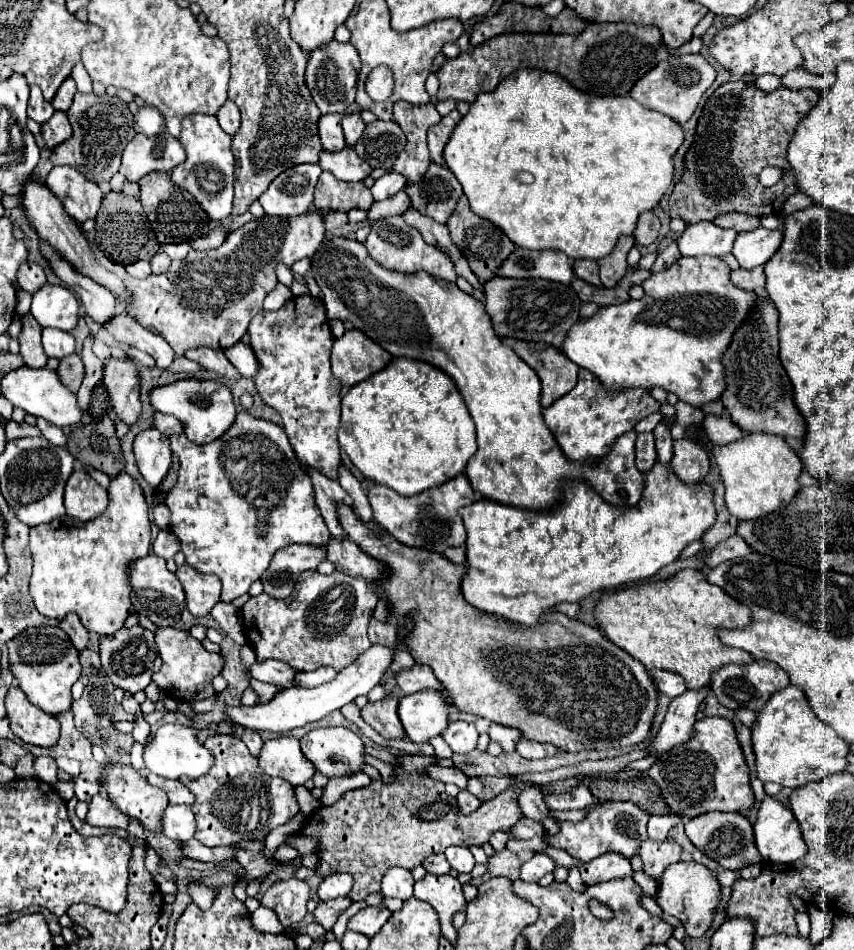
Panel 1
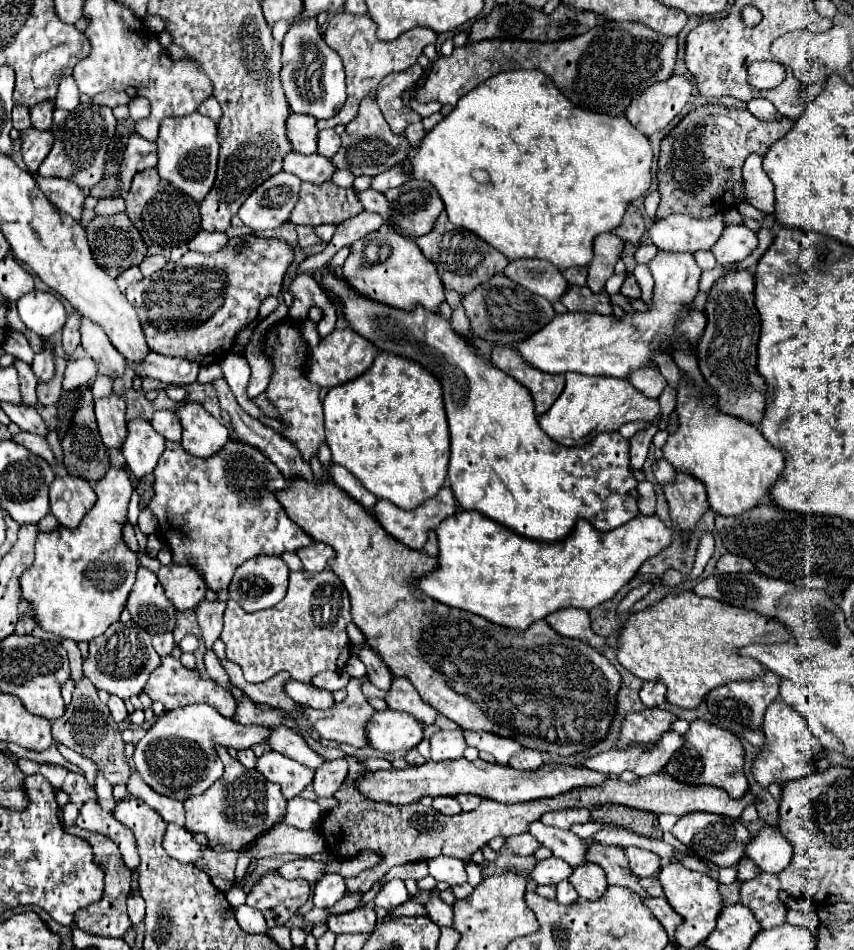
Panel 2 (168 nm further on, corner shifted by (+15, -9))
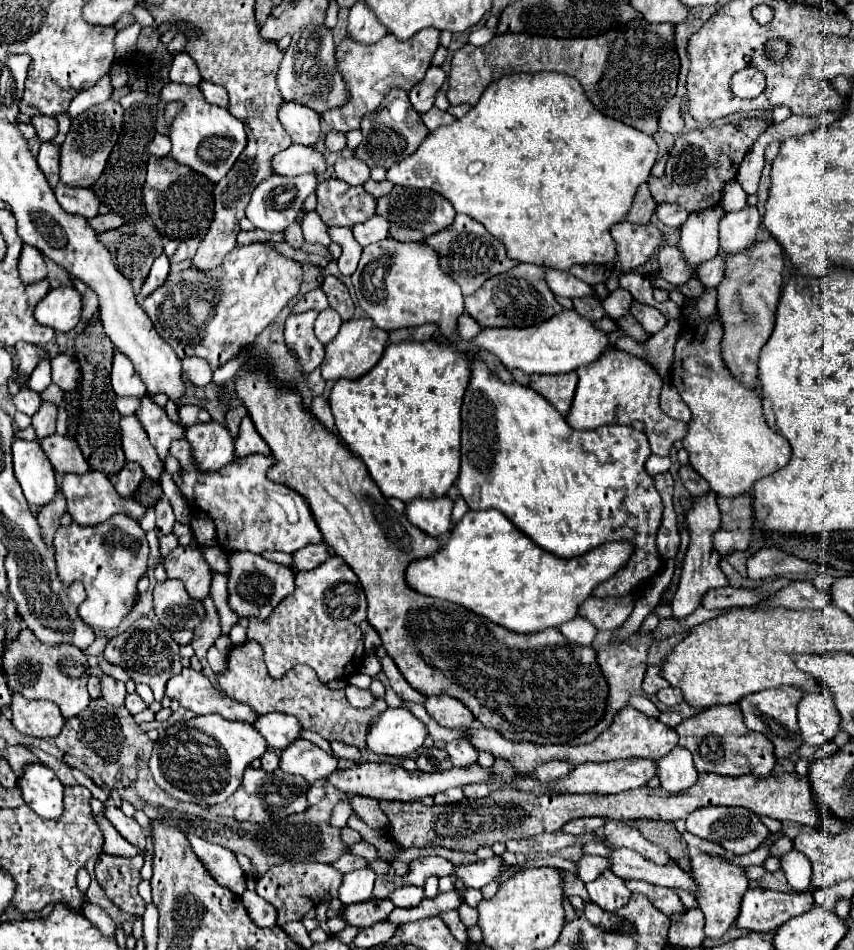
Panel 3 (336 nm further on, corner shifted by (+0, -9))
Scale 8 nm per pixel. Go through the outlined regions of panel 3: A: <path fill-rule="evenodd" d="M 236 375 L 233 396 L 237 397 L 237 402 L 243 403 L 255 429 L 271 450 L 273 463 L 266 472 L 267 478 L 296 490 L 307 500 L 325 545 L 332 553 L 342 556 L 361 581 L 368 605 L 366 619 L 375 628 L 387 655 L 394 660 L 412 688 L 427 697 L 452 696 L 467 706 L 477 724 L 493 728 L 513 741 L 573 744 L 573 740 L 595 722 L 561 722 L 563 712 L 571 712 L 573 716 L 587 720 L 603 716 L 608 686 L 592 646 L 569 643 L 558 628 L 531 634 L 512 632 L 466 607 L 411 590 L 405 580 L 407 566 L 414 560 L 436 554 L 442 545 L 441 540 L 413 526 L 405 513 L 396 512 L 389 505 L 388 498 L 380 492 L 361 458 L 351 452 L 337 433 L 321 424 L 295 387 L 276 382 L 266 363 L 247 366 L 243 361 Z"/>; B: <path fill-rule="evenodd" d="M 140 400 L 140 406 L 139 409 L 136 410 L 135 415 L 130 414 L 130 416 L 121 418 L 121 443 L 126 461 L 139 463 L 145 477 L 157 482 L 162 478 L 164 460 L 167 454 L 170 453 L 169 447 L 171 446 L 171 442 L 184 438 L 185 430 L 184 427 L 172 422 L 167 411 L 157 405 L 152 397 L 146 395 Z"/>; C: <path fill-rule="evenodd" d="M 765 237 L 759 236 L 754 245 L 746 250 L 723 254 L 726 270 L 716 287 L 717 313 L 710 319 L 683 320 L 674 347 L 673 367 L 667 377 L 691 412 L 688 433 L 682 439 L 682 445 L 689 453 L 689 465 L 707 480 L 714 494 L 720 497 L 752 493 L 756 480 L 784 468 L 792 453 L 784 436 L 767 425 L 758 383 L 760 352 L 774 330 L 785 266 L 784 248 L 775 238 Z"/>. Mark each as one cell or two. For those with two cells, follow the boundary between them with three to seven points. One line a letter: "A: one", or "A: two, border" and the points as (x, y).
A: one
B: two, border (133, 415), (138, 419), (150, 444), (163, 461)
C: two, border (717, 312), (723, 331), (720, 349), (724, 364), (735, 378), (746, 385), (758, 387)

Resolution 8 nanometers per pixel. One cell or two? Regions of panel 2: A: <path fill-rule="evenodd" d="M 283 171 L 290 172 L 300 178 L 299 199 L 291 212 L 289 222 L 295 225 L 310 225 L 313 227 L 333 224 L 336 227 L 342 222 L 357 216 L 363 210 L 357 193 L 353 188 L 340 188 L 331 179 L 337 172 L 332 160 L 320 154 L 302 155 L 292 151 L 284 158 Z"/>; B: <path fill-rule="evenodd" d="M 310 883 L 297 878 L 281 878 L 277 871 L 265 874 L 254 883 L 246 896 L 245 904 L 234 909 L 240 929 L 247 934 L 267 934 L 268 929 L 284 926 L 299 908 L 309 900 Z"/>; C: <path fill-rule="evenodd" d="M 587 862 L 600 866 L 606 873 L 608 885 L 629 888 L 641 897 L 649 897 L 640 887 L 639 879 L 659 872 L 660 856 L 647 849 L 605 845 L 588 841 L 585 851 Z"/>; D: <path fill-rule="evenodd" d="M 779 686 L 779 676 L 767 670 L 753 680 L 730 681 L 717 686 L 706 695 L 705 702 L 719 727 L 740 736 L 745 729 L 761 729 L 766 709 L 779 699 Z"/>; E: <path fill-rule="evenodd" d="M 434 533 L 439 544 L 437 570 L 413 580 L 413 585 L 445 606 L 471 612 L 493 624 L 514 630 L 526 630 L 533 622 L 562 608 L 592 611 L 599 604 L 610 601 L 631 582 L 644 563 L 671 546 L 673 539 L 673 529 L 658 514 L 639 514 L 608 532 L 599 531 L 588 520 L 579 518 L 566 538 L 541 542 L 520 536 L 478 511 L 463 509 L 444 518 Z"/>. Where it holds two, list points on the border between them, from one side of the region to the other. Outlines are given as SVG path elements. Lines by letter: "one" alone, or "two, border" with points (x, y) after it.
A: two, border (301, 181), (310, 181), (316, 184), (330, 181)
B: two, border (245, 903), (260, 912), (268, 928)
C: two, border (624, 847), (623, 851), (628, 860), (628, 867), (639, 878)
D: one
E: one

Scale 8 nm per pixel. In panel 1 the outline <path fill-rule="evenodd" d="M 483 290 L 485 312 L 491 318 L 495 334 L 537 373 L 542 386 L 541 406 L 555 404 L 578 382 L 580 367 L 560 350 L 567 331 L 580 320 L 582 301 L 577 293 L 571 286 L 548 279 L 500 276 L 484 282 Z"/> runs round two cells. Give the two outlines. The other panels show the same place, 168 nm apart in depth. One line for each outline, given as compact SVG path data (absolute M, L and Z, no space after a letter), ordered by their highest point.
M495 276L483 283L483 290L485 312L491 318L493 329L499 338L542 342L560 348L567 331L580 320L582 301L571 286L556 281Z
M501 338L520 359L535 370L541 380L541 406L544 408L571 392L578 382L580 367L561 353L560 348L542 342L522 341L515 338Z

